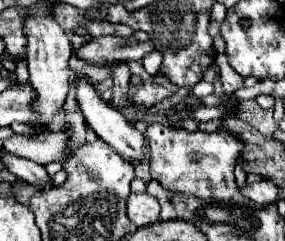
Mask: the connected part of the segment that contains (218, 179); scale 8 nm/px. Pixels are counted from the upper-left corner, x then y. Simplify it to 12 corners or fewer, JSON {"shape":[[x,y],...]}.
{"shape":[[152,123],[150,175],[198,199],[265,208],[242,196],[242,141]]}

